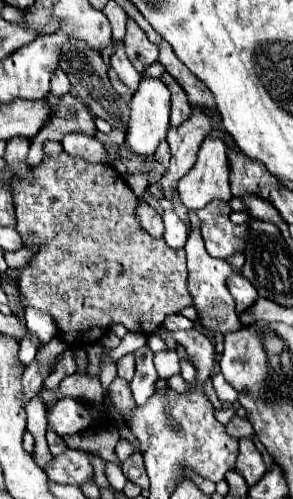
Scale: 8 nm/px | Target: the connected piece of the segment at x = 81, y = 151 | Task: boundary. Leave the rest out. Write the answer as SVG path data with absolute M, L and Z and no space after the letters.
M67 135L61 143L63 143L63 149L67 151L67 155L71 155L71 157L81 157L81 159L87 159L89 163L111 165L107 159L105 147L95 137Z

